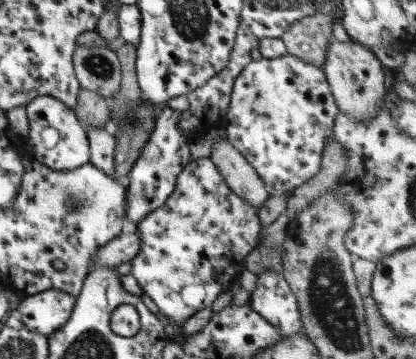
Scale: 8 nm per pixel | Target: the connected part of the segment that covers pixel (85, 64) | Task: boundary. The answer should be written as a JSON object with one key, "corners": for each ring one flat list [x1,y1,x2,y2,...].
{"corners":[[78,46,73,50,71,64,80,89,97,92,103,98,115,96,121,72,114,49]]}

